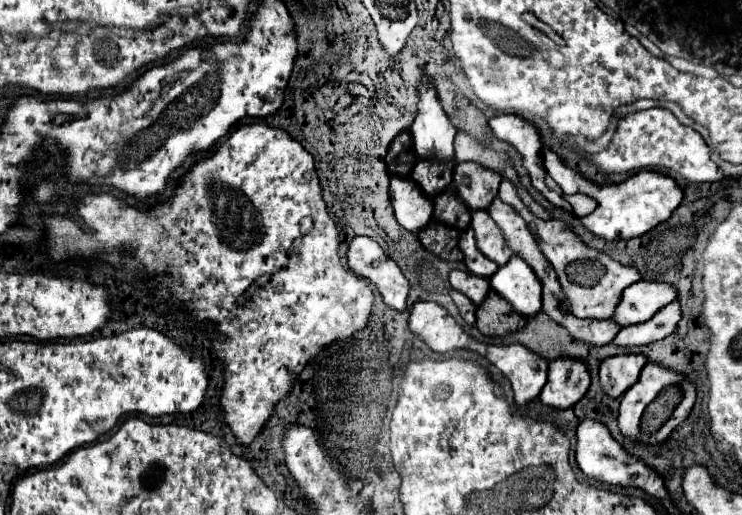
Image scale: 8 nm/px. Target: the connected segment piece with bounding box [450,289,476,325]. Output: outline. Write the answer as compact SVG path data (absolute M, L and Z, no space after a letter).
M454 289L450 291L450 297L454 299L454 303L456 303L462 319L464 319L468 325L474 325L474 323L476 323L476 305L474 305L468 297L464 297L460 291L454 291Z

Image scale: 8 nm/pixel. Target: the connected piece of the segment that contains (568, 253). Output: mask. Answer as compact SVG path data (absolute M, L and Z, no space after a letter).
M510 181L500 183L500 199L504 203L512 205L512 209L516 209L520 213L520 217L526 221L526 225L530 227L532 235L538 241L540 251L544 253L544 257L550 261L550 265L554 267L554 271L558 275L568 311L580 319L610 319L616 303L620 301L622 291L626 287L630 287L632 283L640 281L638 271L632 267L620 265L618 261L614 261L606 253L586 247L562 221L556 221L556 219L542 221L542 219L534 217L528 211L528 207L520 201L520 197L516 195L516 189L512 187Z

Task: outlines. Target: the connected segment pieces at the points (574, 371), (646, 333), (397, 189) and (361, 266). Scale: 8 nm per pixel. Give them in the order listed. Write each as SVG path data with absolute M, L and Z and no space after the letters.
M556 359L548 367L548 381L540 393L540 401L546 407L570 409L588 391L590 375L584 361Z
M672 301L670 305L660 309L650 321L622 327L620 333L614 337L612 345L616 345L616 347L650 345L654 341L668 337L676 329L678 321L680 321L680 305L678 305L678 301Z
M394 177L390 181L390 201L396 221L410 233L420 231L432 219L432 201L410 179Z
M354 237L348 249L348 267L356 275L370 279L388 307L396 311L406 309L406 295L410 289L408 279L374 239Z

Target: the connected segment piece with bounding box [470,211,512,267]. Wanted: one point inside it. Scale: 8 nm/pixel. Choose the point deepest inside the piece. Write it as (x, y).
(489, 239)

